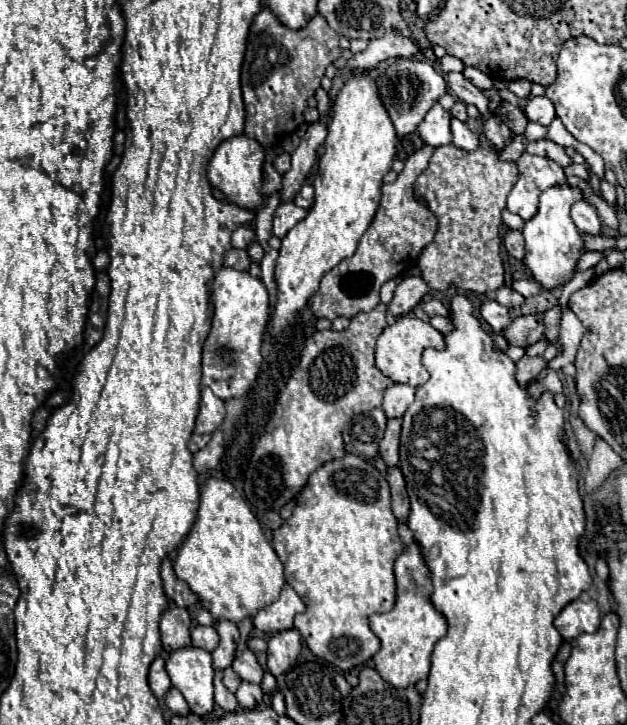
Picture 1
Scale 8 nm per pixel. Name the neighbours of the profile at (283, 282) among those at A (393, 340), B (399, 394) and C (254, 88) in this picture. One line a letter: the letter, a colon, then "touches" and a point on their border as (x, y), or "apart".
A: apart
B: apart
C: apart

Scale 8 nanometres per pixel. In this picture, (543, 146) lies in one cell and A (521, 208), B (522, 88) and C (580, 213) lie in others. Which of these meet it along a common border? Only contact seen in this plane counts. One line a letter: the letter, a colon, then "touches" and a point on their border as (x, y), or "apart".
A: touches (546, 157)
B: apart
C: apart

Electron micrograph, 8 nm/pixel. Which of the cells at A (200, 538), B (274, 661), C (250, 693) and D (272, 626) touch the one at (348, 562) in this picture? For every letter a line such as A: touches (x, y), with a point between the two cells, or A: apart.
A: touches (280, 560)
B: touches (299, 633)
C: apart
D: touches (301, 601)

